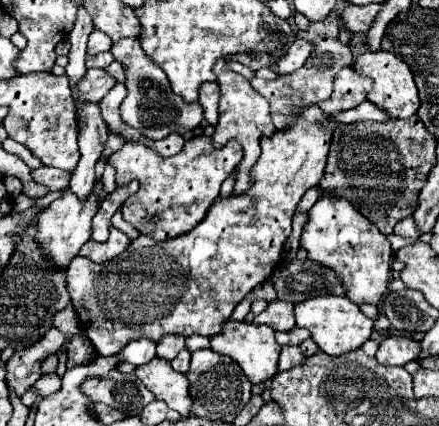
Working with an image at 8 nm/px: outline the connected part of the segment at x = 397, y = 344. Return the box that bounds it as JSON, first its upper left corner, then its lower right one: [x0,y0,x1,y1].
[377,336,419,366]

